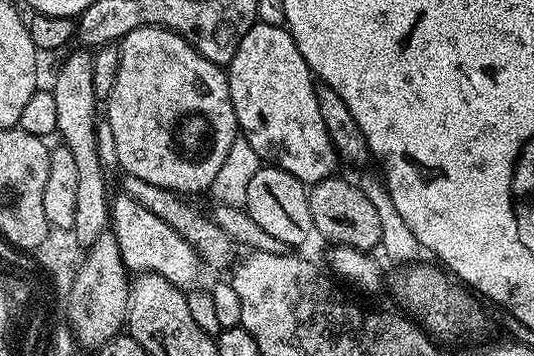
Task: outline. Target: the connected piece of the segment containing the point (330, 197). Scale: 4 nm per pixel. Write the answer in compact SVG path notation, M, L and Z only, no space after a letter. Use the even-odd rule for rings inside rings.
M332 176L314 183L308 189L309 212L313 212L313 224L315 225L314 233L323 238L328 238L331 244L335 246L352 246L355 249L364 251L374 251L379 246L381 240L381 216L377 216L377 208L373 208L373 203L369 201L369 196L361 192L353 184L349 184L346 177Z

